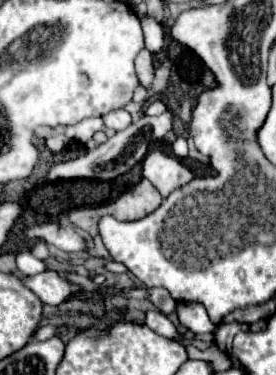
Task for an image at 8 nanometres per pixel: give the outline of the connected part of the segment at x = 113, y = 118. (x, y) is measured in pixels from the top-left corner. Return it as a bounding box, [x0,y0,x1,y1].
[104,110,130,130]

